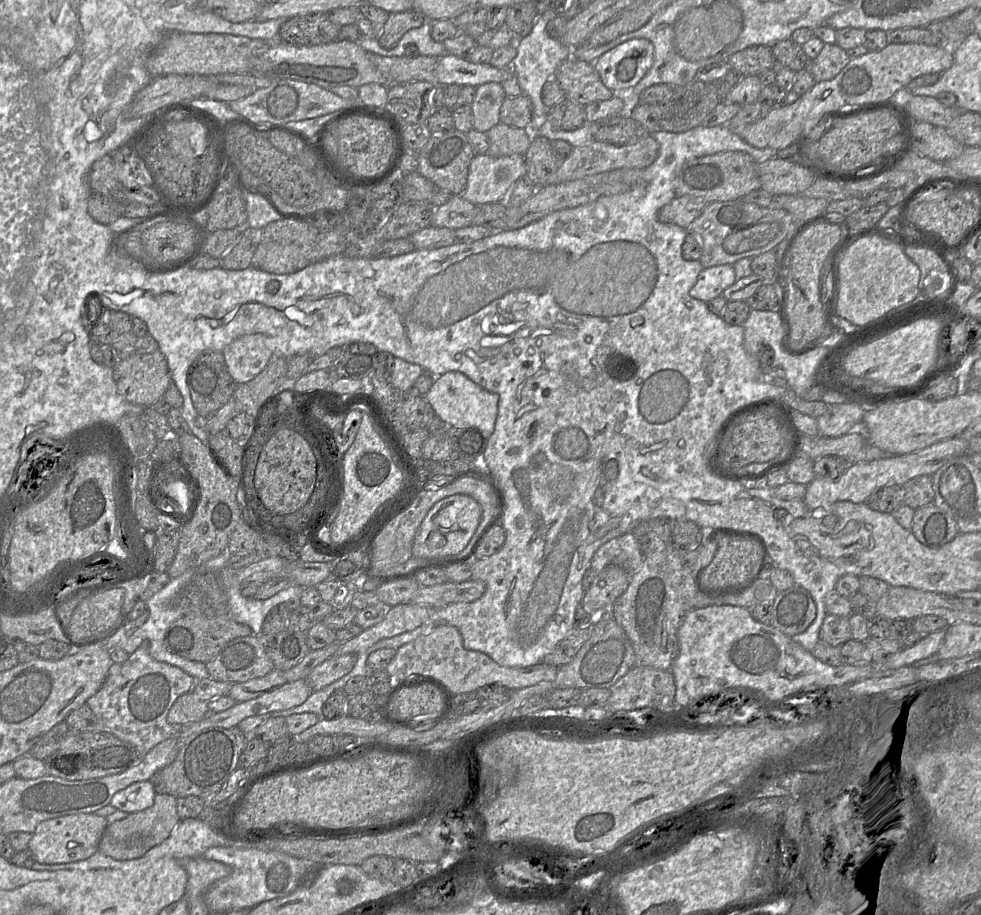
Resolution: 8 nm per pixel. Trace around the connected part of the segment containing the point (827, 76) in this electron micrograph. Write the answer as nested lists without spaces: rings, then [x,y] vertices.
[[[836,43],[826,44],[818,56],[807,65],[815,82],[833,79],[850,61],[846,50]]]

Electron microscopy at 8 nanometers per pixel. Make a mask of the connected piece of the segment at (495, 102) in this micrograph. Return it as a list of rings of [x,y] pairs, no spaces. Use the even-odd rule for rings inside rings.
[[[489,82],[477,87],[471,103],[473,129],[486,133],[500,123],[500,109],[506,97],[502,83]]]

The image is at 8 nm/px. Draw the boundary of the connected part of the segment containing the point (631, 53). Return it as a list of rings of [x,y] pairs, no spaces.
[[[648,39],[628,40],[601,55],[593,64],[612,91],[633,89],[651,68],[654,46]]]

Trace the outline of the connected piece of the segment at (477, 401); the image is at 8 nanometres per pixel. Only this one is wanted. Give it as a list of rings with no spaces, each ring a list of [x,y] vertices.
[[[449,371],[434,379],[424,396],[436,415],[449,427],[475,427],[490,437],[495,428],[499,396],[490,392],[459,371]]]

